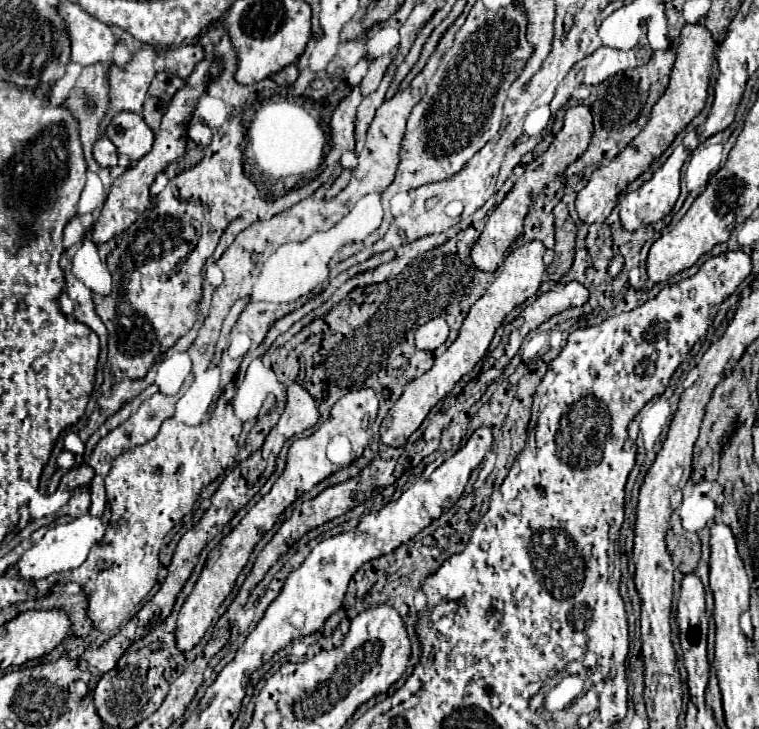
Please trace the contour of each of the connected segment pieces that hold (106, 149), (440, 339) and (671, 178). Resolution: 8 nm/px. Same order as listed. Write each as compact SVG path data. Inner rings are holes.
M101 138L101 140L95 142L95 146L93 146L93 158L95 158L95 162L101 168L117 166L117 150L115 150L115 146L107 138Z
M435 318L427 324L423 324L417 334L415 334L415 344L419 350L429 350L433 352L435 348L439 348L441 344L445 344L449 336L449 326L445 322L445 318Z
M673 154L639 190L629 192L619 202L625 230L645 228L665 218L679 198L679 172L683 164L673 164Z

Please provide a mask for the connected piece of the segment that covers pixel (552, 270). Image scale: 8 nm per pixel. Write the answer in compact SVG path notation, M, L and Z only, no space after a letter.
M559 202L553 210L555 214L555 258L551 266L547 268L547 276L551 280L559 280L573 264L575 258L575 236L577 236L577 226L569 216L567 204Z

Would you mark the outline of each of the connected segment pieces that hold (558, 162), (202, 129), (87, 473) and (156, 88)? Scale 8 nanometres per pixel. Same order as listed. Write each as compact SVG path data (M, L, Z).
M571 106L567 112L565 112L565 122L563 122L563 128L559 130L559 134L555 136L555 140L551 142L551 146L547 148L545 154L537 156L527 168L525 168L525 174L515 182L515 186L511 188L511 192L505 196L505 200L491 212L491 216L487 218L487 224L485 224L485 230L481 232L479 240L475 242L473 250L471 250L471 258L473 258L473 264L483 270L483 272L495 272L501 262L505 260L505 254L507 254L507 248L519 238L521 230L523 230L523 218L525 214L529 212L529 206L531 206L531 198L537 196L547 182L555 180L559 174L563 174L567 170L569 164L573 164L589 146L589 140L593 136L593 120L591 120L591 112L587 106Z
M203 122L189 124L189 128L187 128L187 134L189 134L189 138L191 138L195 144L199 144L201 148L209 146L209 142L211 142L211 138L213 138L213 132L211 132L211 128L209 128L207 124L203 124Z
M79 464L79 466L73 466L63 478L61 478L61 484L59 484L59 490L73 490L77 486L87 486L95 476L95 470L87 464Z
M159 72L153 78L153 82L149 86L149 92L147 92L147 98L145 98L145 104L143 104L143 120L147 122L147 126L153 132L159 130L161 118L163 118L171 98L183 86L185 86L185 80L171 74L171 72Z

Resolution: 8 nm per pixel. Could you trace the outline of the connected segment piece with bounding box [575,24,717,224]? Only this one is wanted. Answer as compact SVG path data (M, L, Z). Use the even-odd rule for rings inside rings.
M685 24L681 30L681 44L677 50L675 64L671 68L671 82L665 90L665 94L657 100L657 104L651 110L651 118L647 126L639 132L639 136L609 164L597 168L591 176L591 180L585 184L585 188L577 194L575 206L581 222L593 224L603 222L611 210L617 206L619 194L627 188L629 182L633 182L637 176L641 176L655 158L659 158L675 140L675 136L705 108L707 102L707 90L709 90L709 76L711 76L711 64L715 60L715 40L711 38L711 32L701 24Z

